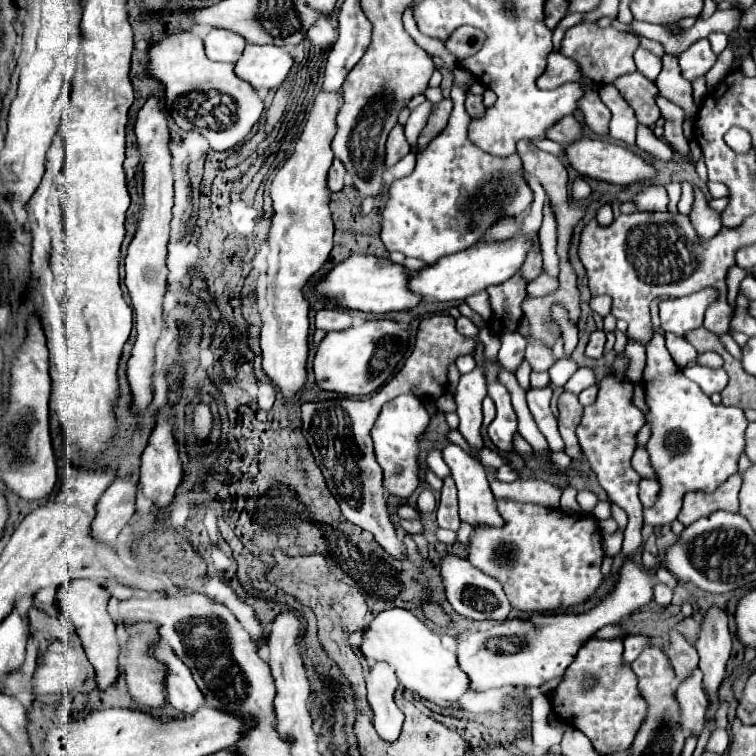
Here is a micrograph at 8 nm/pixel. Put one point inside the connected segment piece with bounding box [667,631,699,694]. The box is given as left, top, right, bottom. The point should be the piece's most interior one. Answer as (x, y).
(682, 655)

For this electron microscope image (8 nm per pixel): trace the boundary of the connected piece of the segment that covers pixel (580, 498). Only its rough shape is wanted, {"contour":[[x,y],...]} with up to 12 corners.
{"contour":[[581,490],[577,501],[583,512],[592,512],[598,497],[589,490]]}

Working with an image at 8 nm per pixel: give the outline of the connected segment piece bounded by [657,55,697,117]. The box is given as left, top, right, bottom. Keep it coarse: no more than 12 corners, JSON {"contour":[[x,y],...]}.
{"contour":[[663,55],[659,95],[697,115],[691,83],[675,57]]}

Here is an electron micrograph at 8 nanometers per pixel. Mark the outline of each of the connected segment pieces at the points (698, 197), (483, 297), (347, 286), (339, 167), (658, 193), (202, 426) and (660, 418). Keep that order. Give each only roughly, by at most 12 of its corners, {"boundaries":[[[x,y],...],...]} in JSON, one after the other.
{"boundaries":[[[695,189],[691,211],[693,229],[701,241],[721,231],[719,211],[709,207]],[[489,293],[467,297],[467,303],[485,321],[491,319]],[[375,255],[335,265],[315,289],[365,313],[413,309],[407,267]],[[337,159],[327,175],[327,189],[337,193],[343,189],[345,167]],[[649,185],[635,197],[639,211],[667,211],[663,185]],[[207,403],[195,405],[197,439],[211,433],[211,409]],[[661,333],[643,385],[661,483],[643,525],[737,473],[747,419],[673,363]]]}

